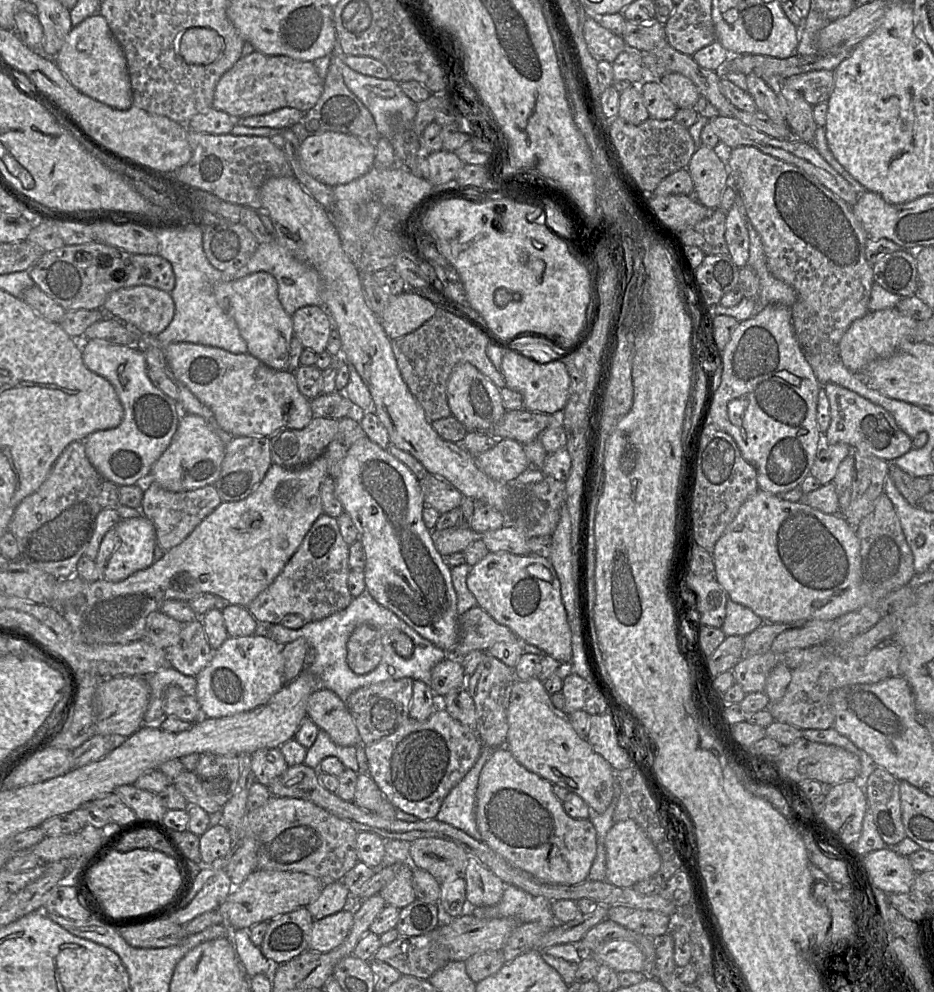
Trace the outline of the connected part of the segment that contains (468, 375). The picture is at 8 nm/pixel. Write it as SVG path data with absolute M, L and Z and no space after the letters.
M468 362L454 366L447 380L446 395L451 414L466 428L467 432L490 431L506 412L500 389Z

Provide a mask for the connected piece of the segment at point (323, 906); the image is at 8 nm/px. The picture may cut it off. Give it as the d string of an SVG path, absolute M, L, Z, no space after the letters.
M342 881L325 883L319 897L306 908L314 921L336 914L351 904L351 894Z

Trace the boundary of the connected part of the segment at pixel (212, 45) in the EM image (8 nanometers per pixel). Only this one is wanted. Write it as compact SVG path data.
M189 28L181 37L179 54L190 65L208 65L220 57L224 39L212 29Z

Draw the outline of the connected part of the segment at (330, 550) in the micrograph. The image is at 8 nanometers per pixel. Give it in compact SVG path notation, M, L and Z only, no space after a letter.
M320 515L281 573L249 605L257 621L280 624L288 614L300 615L306 622L322 620L344 610L352 601L348 589L349 545L344 541L336 518Z

